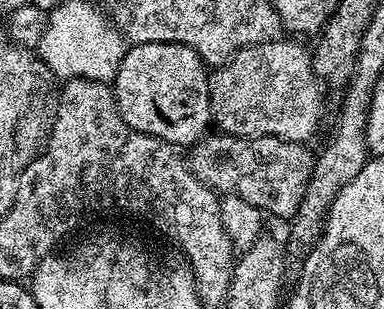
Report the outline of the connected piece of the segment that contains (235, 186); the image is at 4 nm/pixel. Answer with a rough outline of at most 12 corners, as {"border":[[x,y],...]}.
{"border":[[208,134],[192,172],[284,222],[315,165],[306,143]]}

